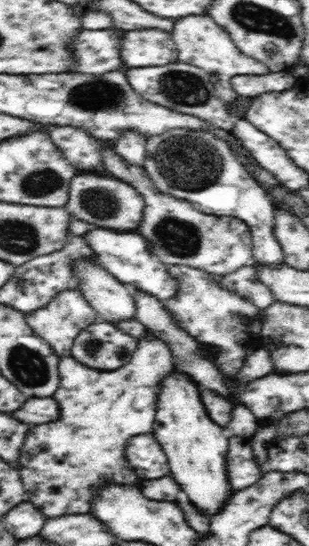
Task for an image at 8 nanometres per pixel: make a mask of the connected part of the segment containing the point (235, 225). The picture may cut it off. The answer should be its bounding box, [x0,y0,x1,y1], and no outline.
[101,143,256,276]

